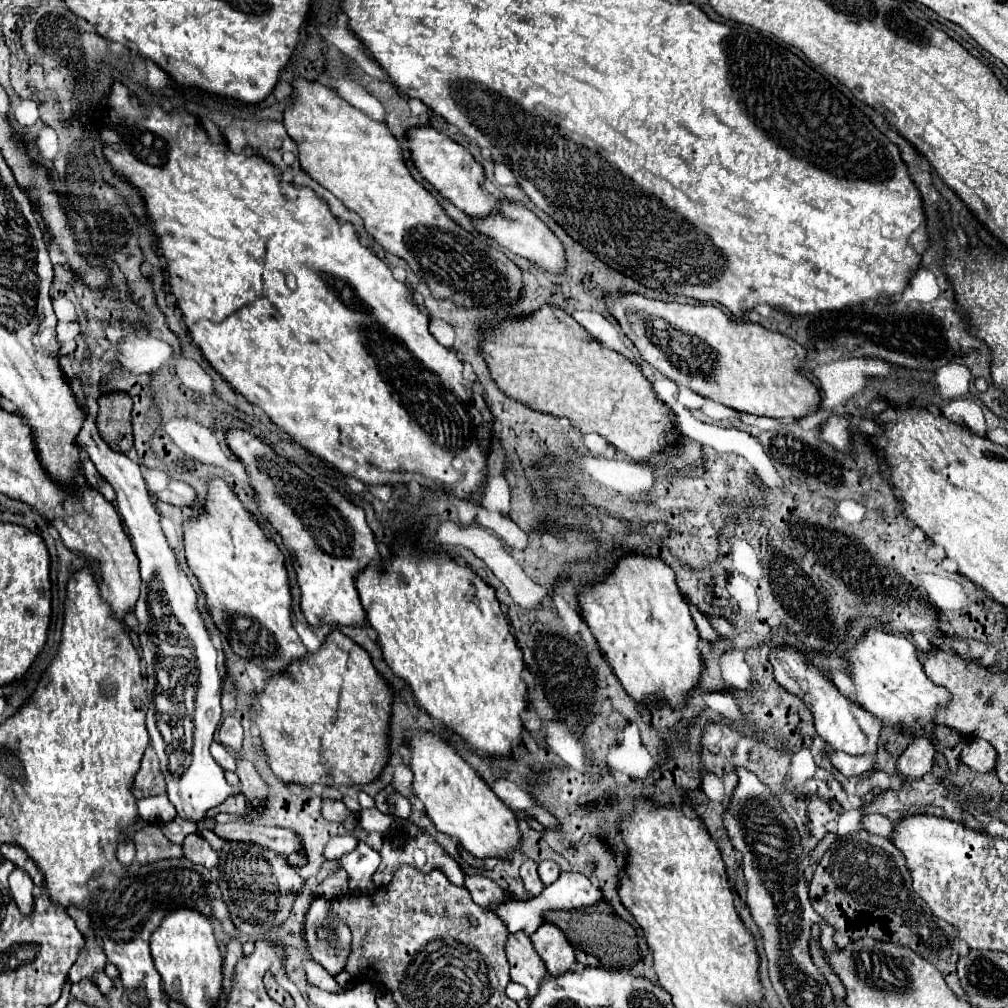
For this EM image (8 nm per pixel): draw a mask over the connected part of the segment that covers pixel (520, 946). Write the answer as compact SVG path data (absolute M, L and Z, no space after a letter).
M524 932L510 934L506 940L506 958L510 964L510 980L522 984L528 994L538 992L540 980L546 978L546 966L542 958L534 952L530 938Z

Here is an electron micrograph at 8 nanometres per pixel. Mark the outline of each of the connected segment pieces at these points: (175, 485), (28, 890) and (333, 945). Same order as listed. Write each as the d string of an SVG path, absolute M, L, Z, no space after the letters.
M170 480L168 488L162 494L158 494L158 498L164 502L170 502L170 504L176 504L176 506L192 506L196 496L188 484L178 482L178 480Z
M14 868L14 872L10 872L8 876L8 882L10 882L10 892L20 908L22 914L30 914L32 912L32 892L34 892L34 882L30 880L28 872L24 872L22 868Z
M316 896L306 912L306 946L314 962L330 976L338 976L350 956L350 928L344 920L328 918L328 898Z

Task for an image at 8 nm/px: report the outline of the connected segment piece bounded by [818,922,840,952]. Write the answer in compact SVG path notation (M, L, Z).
M818 922L818 928L820 928L820 944L822 944L822 948L828 950L828 952L840 950L840 948L834 944L834 940L832 940L832 930L830 930L830 926Z

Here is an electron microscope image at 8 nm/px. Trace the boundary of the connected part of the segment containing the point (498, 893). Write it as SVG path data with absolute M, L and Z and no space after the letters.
M464 874L464 888L470 892L472 900L482 908L486 908L490 900L508 900L506 892L496 882L482 874Z

